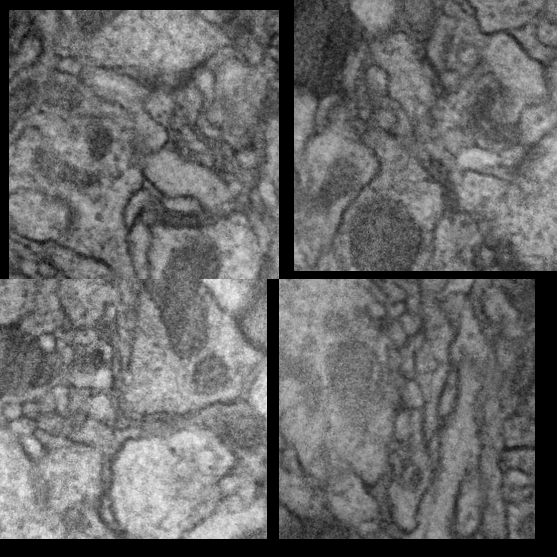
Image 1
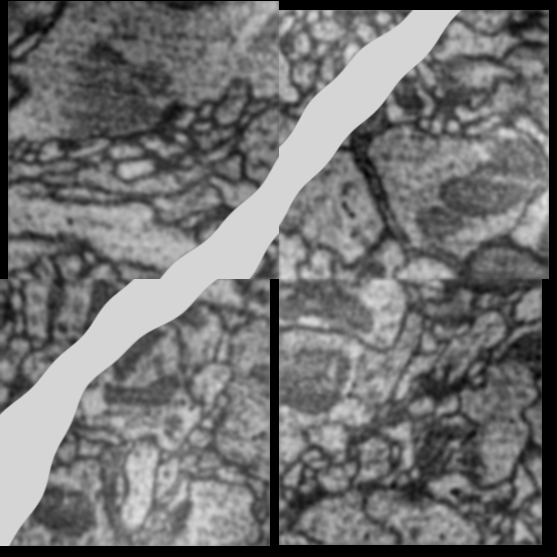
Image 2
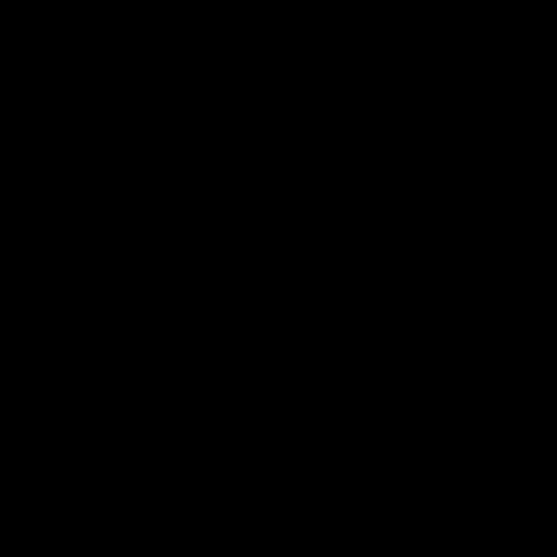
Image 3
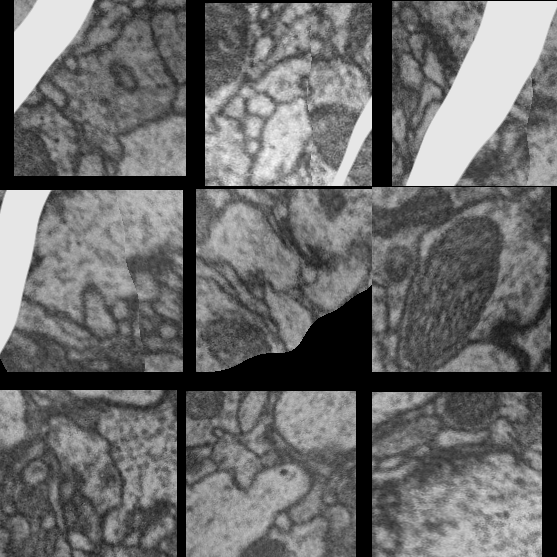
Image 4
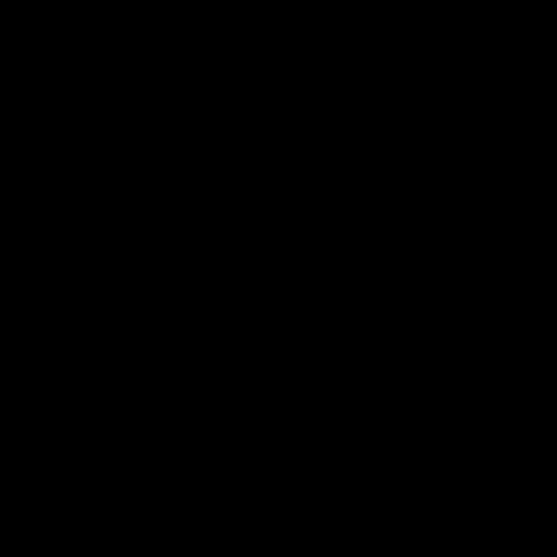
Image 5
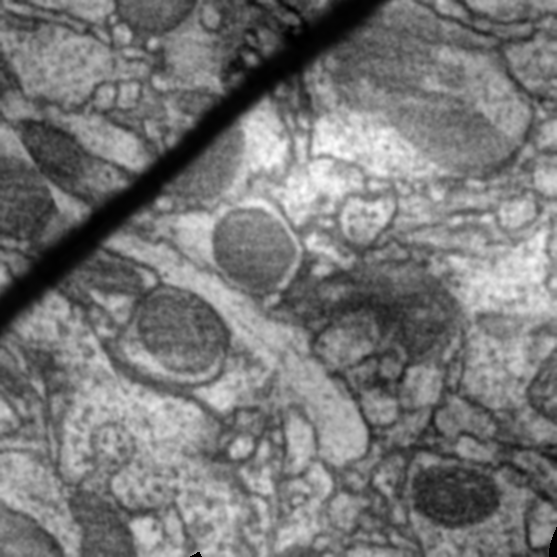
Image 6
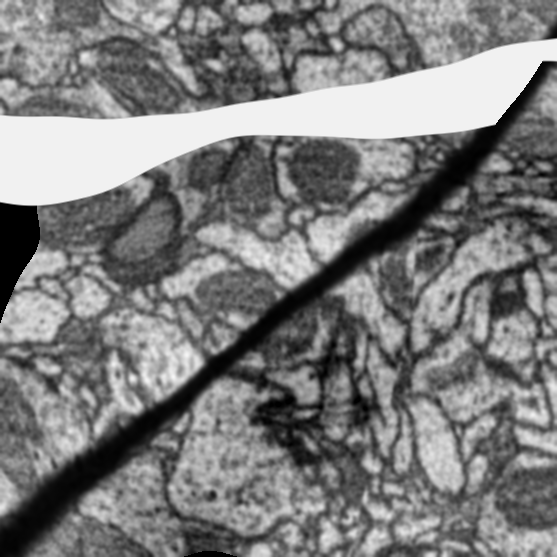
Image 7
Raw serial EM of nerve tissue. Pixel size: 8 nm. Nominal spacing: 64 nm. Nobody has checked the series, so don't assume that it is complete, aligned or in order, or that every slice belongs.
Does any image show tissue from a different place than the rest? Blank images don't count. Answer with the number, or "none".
4

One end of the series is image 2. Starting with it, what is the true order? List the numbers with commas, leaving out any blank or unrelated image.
2, 1, 7, 6

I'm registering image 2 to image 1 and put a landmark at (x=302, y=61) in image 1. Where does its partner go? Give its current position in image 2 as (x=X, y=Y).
(x=483, y=276)

